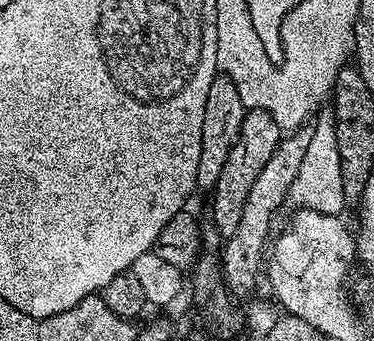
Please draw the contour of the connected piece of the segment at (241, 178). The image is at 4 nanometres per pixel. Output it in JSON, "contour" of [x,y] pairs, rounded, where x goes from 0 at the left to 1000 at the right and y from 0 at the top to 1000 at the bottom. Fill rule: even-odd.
{"contour":[[[693,323],[655,326],[642,390],[615,440],[615,463],[604,463],[604,487],[594,487],[594,510],[583,510],[583,534],[561,554],[567,575],[561,657],[591,698],[604,698],[626,686],[626,674],[636,674],[636,648],[647,639],[647,604],[658,604],[658,578],[679,548],[690,510],[711,490],[722,452],[733,452],[751,396],[754,381],[722,331]]]}

